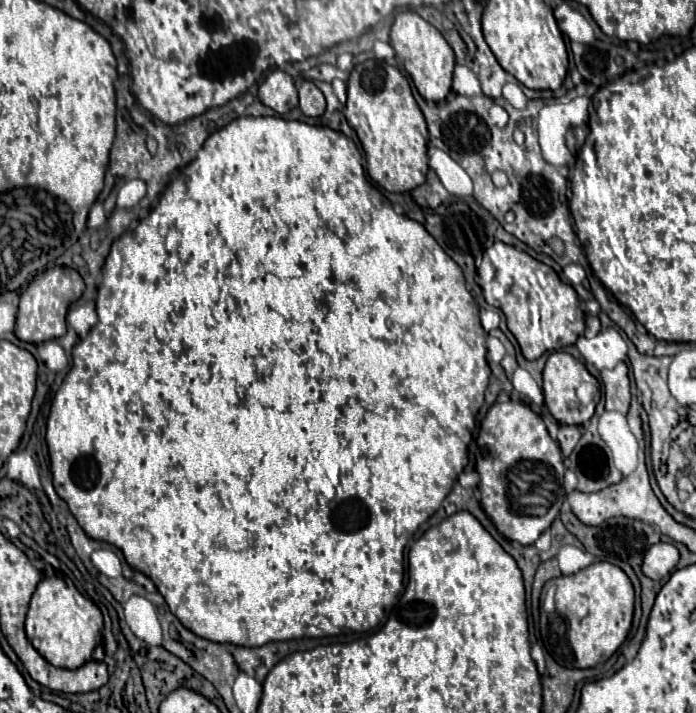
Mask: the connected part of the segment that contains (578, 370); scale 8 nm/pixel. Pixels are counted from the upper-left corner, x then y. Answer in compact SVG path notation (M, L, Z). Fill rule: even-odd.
M557 350L549 354L547 364L543 368L543 396L545 396L545 406L553 414L553 418L561 424L585 424L595 412L595 406L599 402L599 382L587 372L585 364L567 354L565 350ZM583 386L589 386L591 394L589 396L579 396L579 390Z

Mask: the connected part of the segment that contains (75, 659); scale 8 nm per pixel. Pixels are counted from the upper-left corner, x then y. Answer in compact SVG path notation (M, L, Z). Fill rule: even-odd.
M45 578L31 598L25 628L29 642L49 664L73 670L91 660L103 628L103 616L91 600L69 588L61 578Z

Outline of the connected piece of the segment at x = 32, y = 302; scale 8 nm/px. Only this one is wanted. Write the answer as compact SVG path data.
M53 266L45 272L41 272L41 274L37 274L29 282L27 290L21 294L17 324L15 324L15 336L23 342L33 342L33 344L41 344L45 340L61 338L67 332L67 324L65 324L67 308L73 300L81 298L83 290L85 290L85 282L79 276L79 272L73 270L73 268Z

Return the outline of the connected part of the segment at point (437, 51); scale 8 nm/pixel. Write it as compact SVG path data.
M405 10L395 16L389 36L391 36L389 44L393 46L397 60L403 64L403 68L411 76L417 92L425 100L433 100L433 102L445 100L445 96L451 90L455 54L453 54L453 48L447 44L447 40L441 36L441 32L435 26L431 26L427 20L423 20L417 12Z

